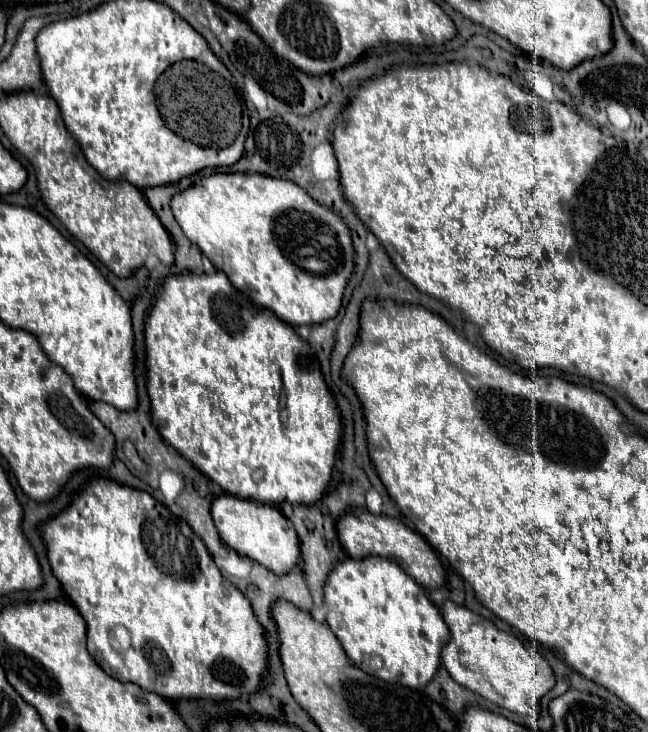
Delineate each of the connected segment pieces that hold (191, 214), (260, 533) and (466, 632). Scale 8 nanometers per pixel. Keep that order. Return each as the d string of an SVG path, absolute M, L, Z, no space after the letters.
M216 173L216 175L210 175L210 177L204 177L198 185L178 193L172 197L172 203L170 203L170 209L178 221L178 225L182 227L182 231L186 233L186 237L190 241L194 241L194 245L200 247L200 251L212 261L212 265L226 273L226 277L232 281L232 285L240 291L240 293L246 293L246 297L262 307L262 309L268 309L272 311L278 319L282 319L284 323L288 325L314 325L314 323L324 323L328 319L334 319L340 311L340 305L342 305L342 295L344 295L344 287L346 287L346 281L350 279L352 271L354 271L354 247L352 247L352 241L350 241L350 231L346 227L346 223L330 209L318 205L300 185L292 183L292 181L286 181L286 179L274 179L274 177L266 177L266 175L246 175L246 173Z
M220 495L212 503L212 519L214 525L230 549L234 549L240 555L246 555L272 573L286 573L286 569L292 569L300 561L300 545L298 535L294 531L294 525L280 513L280 509L272 505L262 505L258 501L238 499L232 495Z
M446 601L442 607L442 617L450 629L450 641L442 647L442 663L450 677L462 687L482 695L484 699L496 703L514 713L528 713L528 699L534 691L534 703L540 701L544 693L554 687L554 675L544 657L538 651L526 649L514 635L498 631L484 617L468 611L462 605Z

